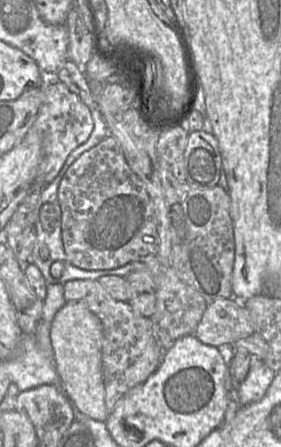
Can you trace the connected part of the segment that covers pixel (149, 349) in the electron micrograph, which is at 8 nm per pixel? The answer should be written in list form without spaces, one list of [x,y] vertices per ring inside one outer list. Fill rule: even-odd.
[[[70,280],[63,284],[63,290],[67,301],[86,304],[102,323],[102,371],[105,404],[110,412],[129,390],[145,382],[161,361],[162,349],[154,340],[152,322],[138,315],[129,301],[114,299],[97,280]]]

